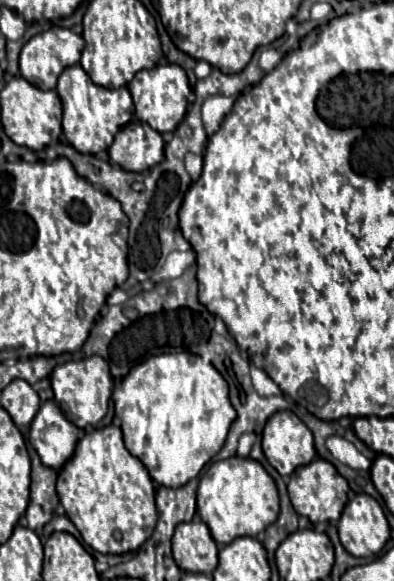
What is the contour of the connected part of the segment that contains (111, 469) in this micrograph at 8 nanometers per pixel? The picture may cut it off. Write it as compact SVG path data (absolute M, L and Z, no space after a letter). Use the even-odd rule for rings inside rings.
M106 427L102 431L96 429L88 435L84 435L76 445L74 455L58 471L56 489L60 495L60 503L66 509L66 515L76 525L82 539L98 553L118 553L120 555L120 553L136 551L152 535L152 531L156 527L158 513L156 513L156 503L154 503L152 479L150 479L148 471L144 469L144 465L126 451L126 447L122 443L120 427ZM116 531L122 533L122 539L114 537Z

